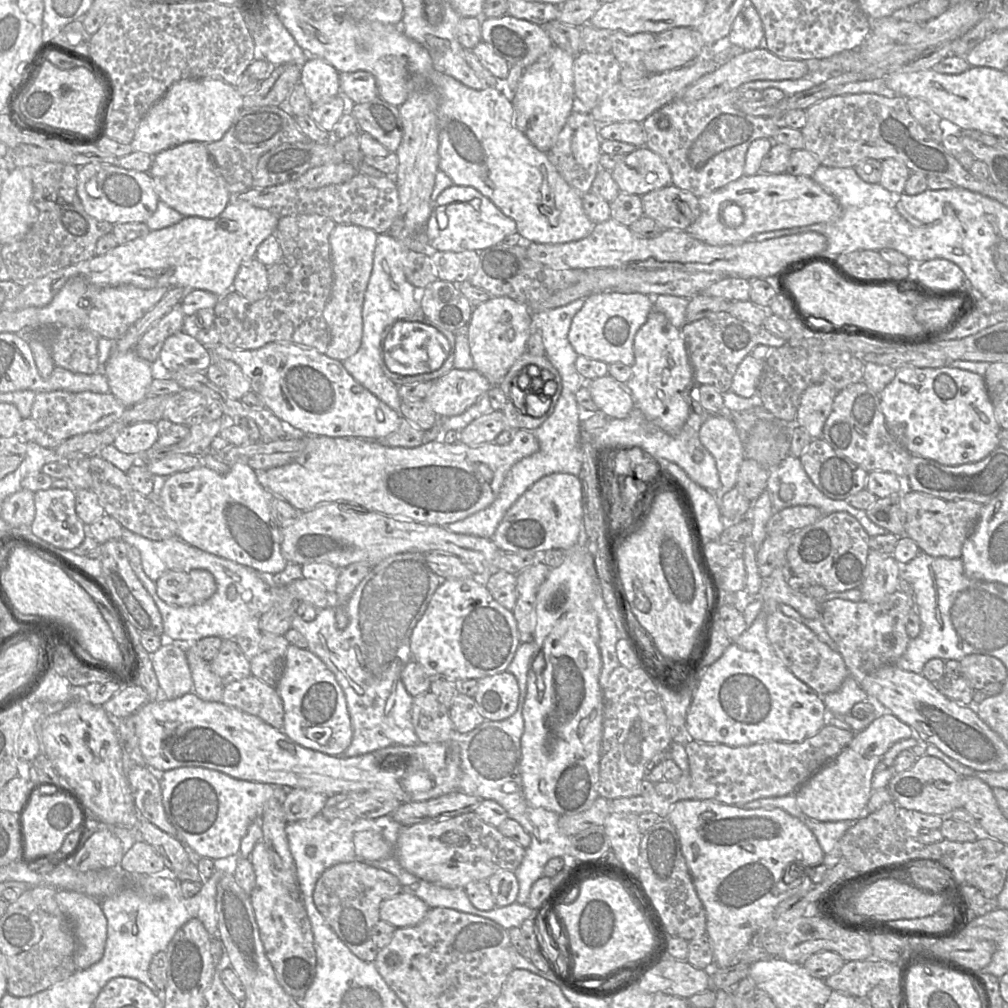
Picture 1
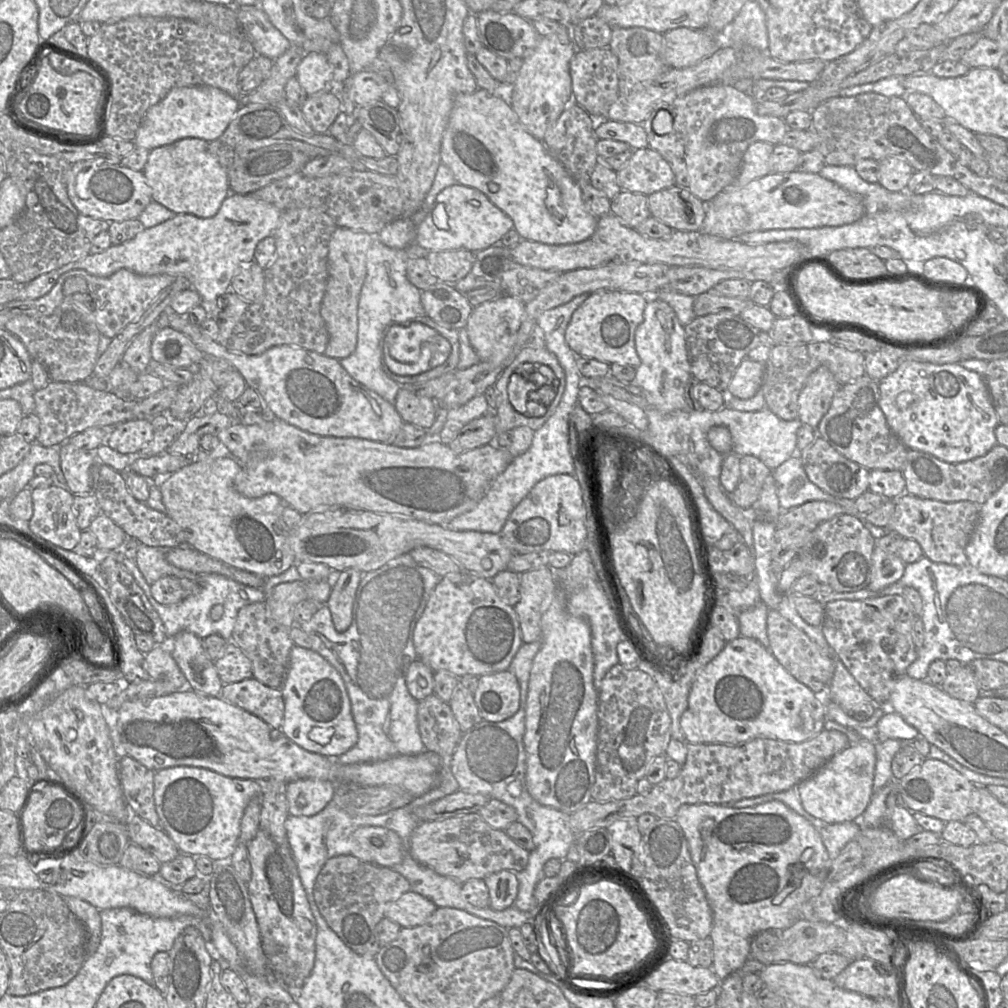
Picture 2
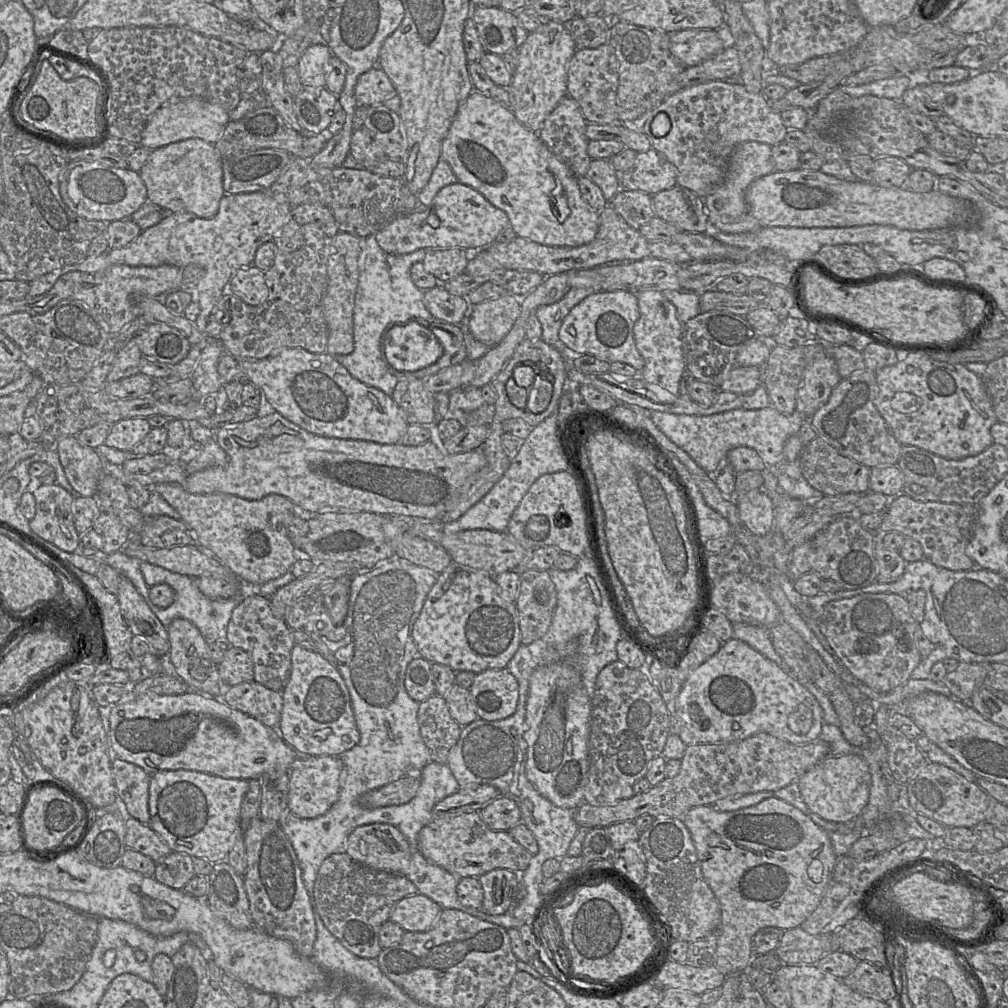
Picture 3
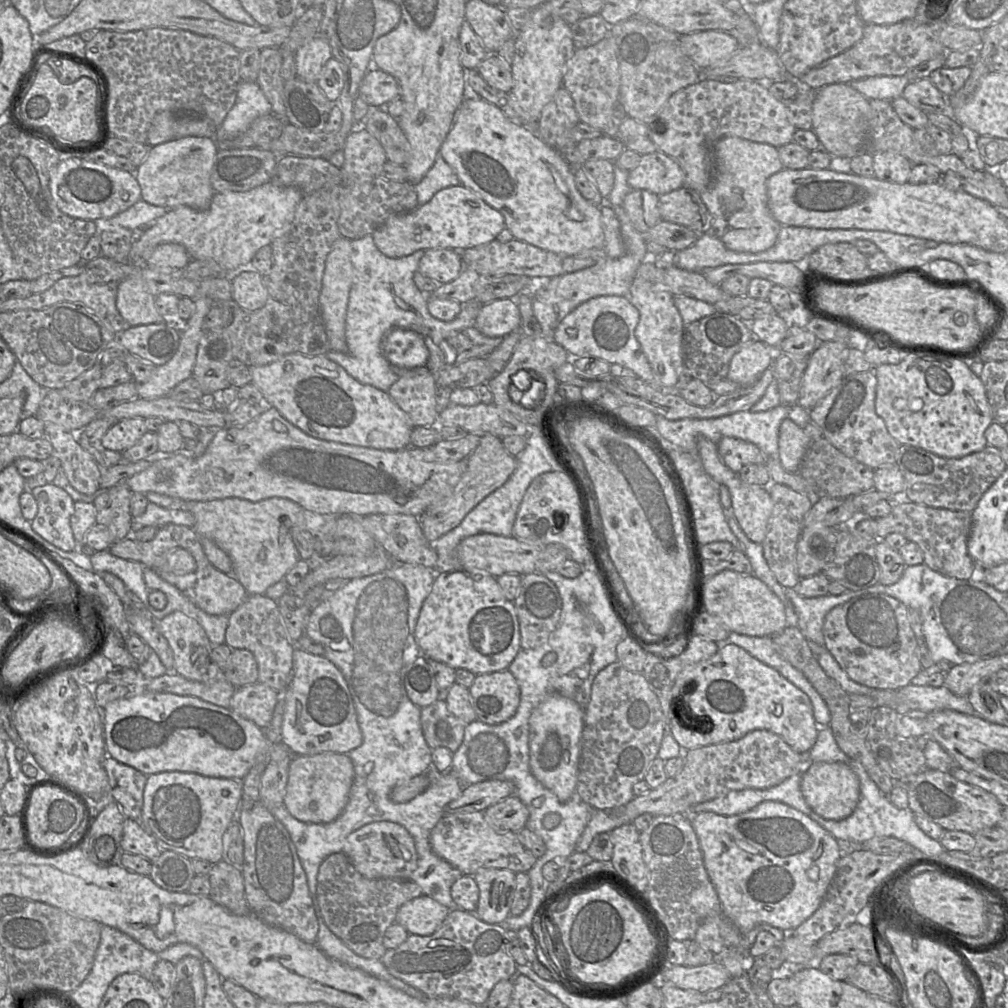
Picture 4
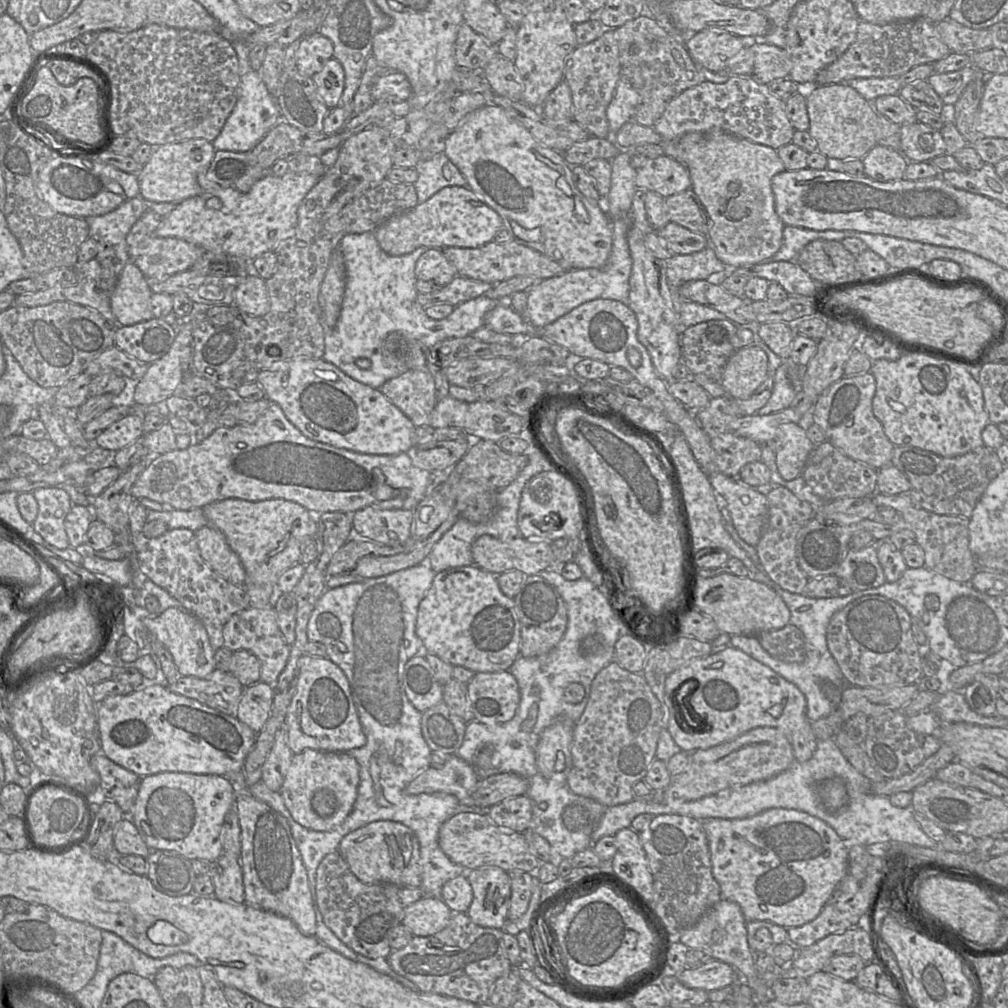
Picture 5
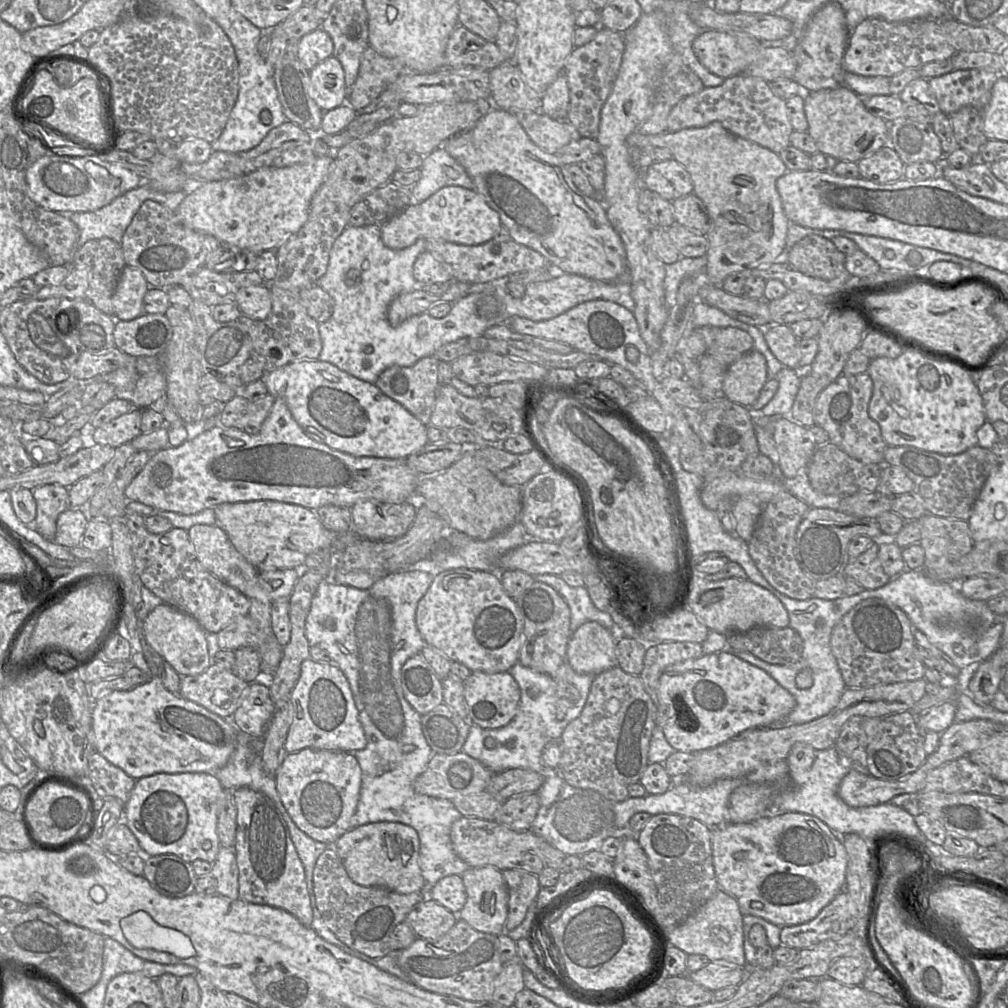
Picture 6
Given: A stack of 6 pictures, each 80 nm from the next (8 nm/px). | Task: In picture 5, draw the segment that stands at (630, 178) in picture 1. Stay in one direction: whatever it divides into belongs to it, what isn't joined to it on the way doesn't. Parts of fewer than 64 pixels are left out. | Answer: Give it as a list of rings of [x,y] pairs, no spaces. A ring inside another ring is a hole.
[[[664,154],[636,169],[635,186],[666,198],[691,189],[692,181],[684,164]]]

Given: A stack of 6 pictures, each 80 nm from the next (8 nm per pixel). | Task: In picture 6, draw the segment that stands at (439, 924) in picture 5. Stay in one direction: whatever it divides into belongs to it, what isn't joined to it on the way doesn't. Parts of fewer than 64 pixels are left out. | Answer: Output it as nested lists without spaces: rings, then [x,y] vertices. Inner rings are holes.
[[[427,897],[407,914],[404,922],[410,926],[416,938],[438,939],[447,933],[457,920],[457,914]]]

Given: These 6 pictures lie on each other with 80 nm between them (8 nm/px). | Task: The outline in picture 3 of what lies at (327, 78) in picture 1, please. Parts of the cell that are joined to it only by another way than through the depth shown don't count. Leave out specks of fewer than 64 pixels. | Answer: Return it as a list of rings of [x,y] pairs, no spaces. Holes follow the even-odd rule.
[[[323,42],[311,44],[301,55],[296,68],[304,87],[324,87],[332,53]]]

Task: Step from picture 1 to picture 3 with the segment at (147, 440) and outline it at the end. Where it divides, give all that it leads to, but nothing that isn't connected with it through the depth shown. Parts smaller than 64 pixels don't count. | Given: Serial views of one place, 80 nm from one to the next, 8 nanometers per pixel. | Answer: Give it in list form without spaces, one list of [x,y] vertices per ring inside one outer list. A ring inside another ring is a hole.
[[[146,418],[121,420],[111,426],[104,445],[129,452],[150,432],[151,426]]]

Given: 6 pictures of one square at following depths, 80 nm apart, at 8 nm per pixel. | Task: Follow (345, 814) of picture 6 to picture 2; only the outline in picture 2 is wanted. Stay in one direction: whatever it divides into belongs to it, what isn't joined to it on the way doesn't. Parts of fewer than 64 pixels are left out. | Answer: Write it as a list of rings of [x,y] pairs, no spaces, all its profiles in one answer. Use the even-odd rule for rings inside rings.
[[[314,778],[287,782],[288,813],[292,816],[313,816],[322,811],[332,800],[336,785]]]

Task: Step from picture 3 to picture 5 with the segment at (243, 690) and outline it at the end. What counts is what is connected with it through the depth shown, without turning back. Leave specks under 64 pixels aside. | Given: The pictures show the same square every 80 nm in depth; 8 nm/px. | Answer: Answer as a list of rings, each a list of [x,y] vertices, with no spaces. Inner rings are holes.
[[[259,681],[244,688],[236,717],[249,726],[256,734],[267,721],[273,702],[273,687]]]

